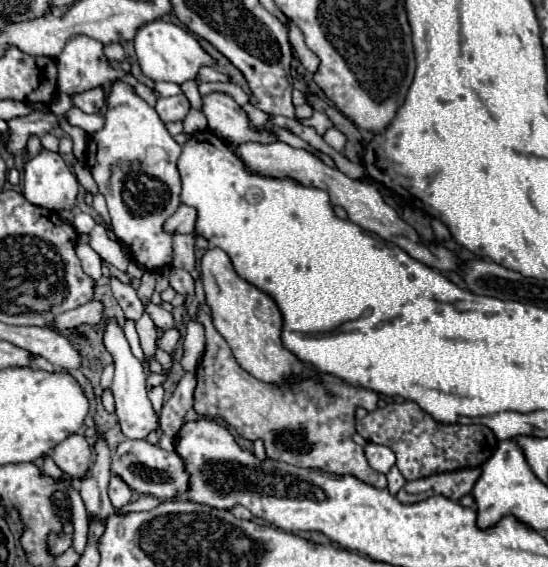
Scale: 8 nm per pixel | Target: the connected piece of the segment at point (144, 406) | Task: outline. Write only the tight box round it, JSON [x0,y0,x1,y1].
[103,318,157,438]

